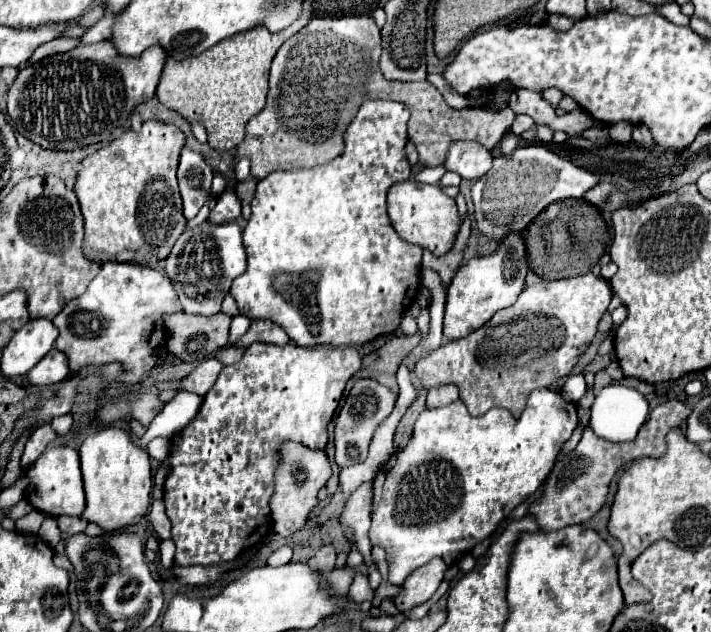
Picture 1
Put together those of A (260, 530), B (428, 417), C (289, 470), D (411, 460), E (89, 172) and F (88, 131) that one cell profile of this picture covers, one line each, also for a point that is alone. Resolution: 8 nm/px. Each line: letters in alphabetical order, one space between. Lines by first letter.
A
B D
C
E
F

